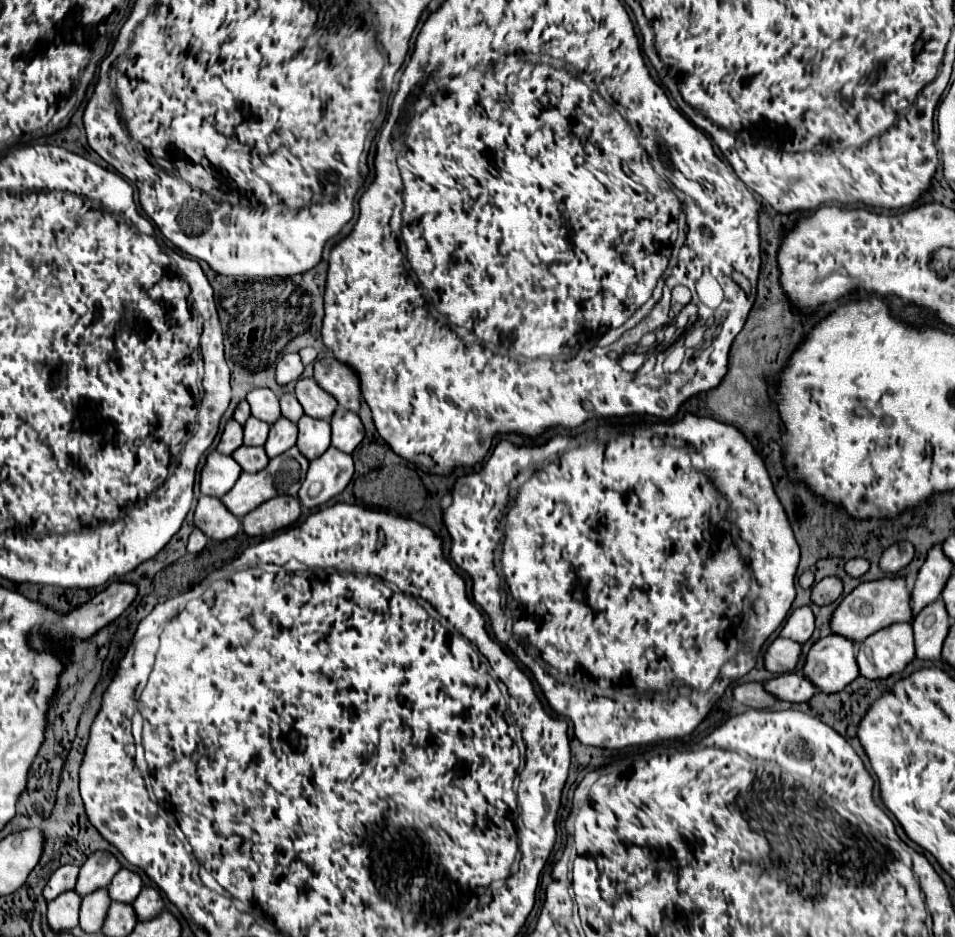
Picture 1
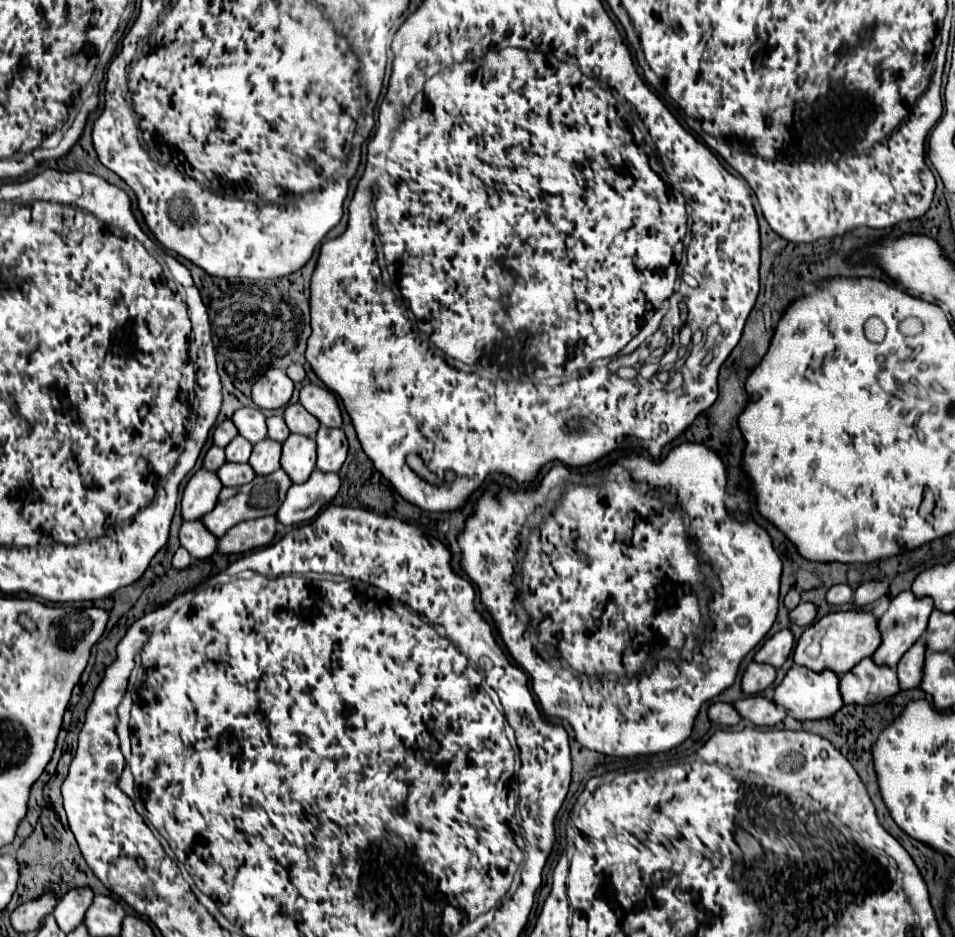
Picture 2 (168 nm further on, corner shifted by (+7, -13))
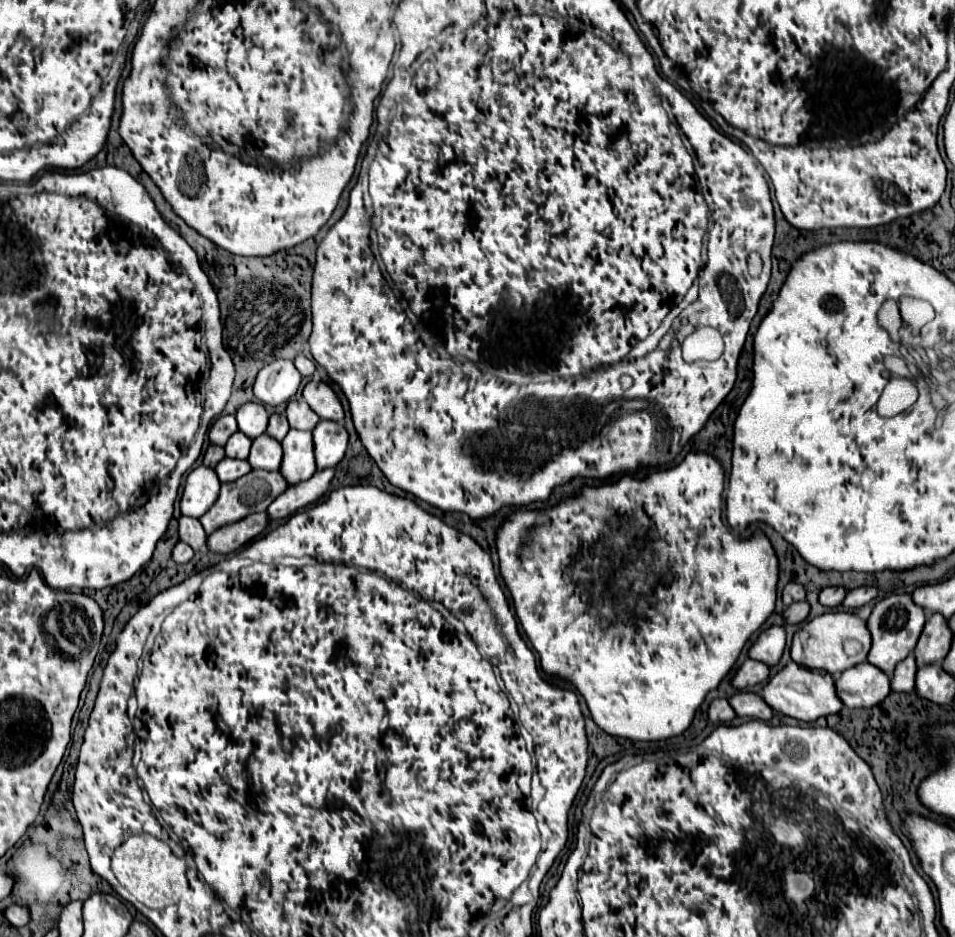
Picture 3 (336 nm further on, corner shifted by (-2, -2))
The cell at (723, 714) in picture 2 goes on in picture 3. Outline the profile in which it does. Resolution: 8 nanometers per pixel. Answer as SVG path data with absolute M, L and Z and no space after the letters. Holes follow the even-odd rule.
M714 699L710 703L710 709L708 709L708 719L712 723L728 723L736 717L734 709L730 707L730 703L726 699Z

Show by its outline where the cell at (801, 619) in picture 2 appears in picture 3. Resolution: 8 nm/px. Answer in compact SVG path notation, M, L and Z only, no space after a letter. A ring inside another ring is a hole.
M800 601L800 603L792 603L790 607L786 607L782 617L786 619L786 623L798 625L798 623L802 623L808 617L808 613L810 613L810 605L806 601Z

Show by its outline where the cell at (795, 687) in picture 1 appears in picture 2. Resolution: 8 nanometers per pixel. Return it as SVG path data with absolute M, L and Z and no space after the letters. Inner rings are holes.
M747 696L743 700L737 700L735 708L743 718L751 720L757 726L775 726L787 716L787 710L775 706L773 700L763 696Z

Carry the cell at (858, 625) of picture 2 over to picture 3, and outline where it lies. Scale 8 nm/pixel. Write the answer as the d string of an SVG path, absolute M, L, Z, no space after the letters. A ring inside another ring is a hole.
M824 613L820 617L814 617L812 621L804 623L792 637L792 645L790 645L790 657L794 663L800 663L802 667L808 669L822 669L828 671L832 677L838 677L844 669L850 669L858 663L866 661L866 655L870 651L870 633L866 629L866 621L858 619L852 613ZM846 641L858 641L862 645L862 649L856 655L848 655L844 651L844 643Z

